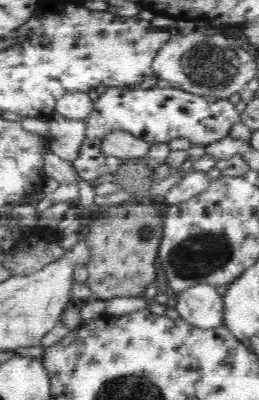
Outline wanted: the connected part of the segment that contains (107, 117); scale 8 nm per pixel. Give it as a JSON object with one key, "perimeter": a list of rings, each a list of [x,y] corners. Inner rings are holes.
{"perimeter":[[[109,87],[94,102],[93,112],[86,118],[86,136],[73,162],[75,171],[83,181],[93,181],[103,175],[115,173],[122,159],[102,153],[103,138],[115,130],[124,130],[145,142],[157,145],[169,143],[174,138],[187,138],[191,144],[211,144],[229,135],[241,115],[229,99],[213,99],[191,94],[179,88],[131,90],[127,87]]]}

